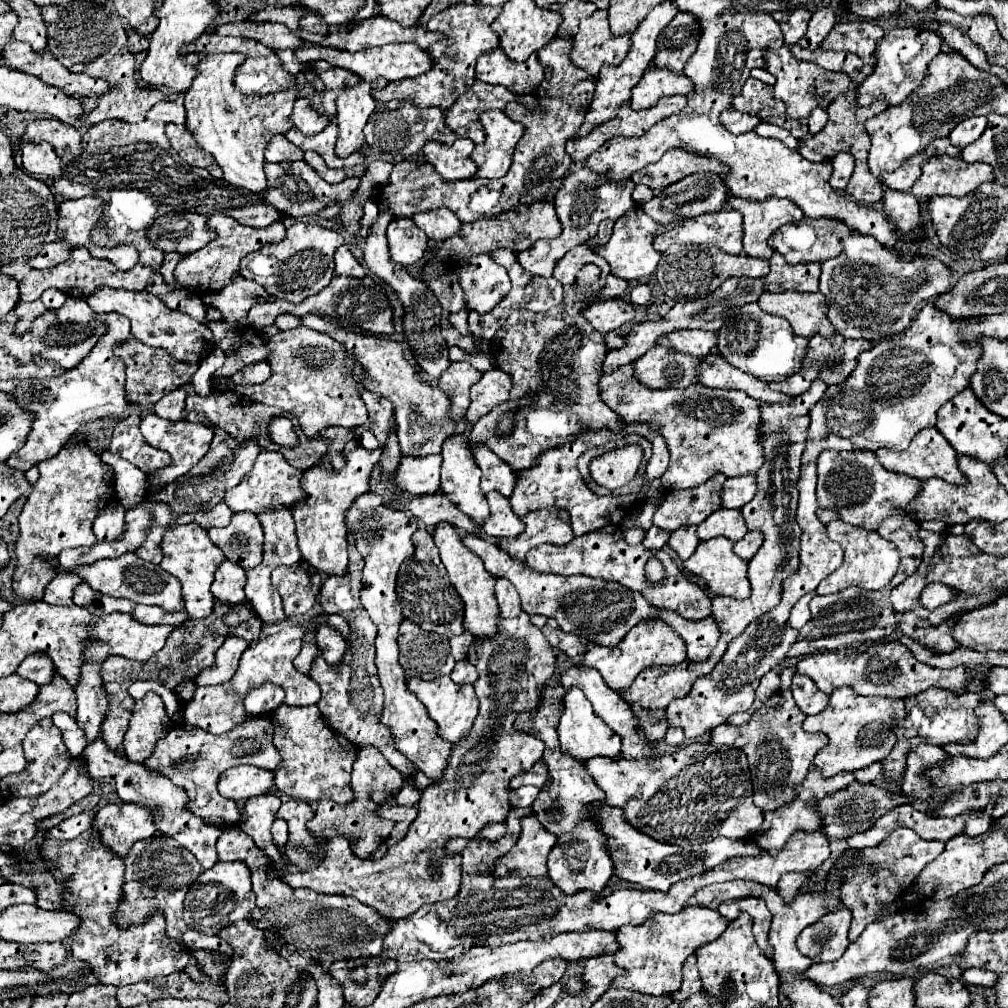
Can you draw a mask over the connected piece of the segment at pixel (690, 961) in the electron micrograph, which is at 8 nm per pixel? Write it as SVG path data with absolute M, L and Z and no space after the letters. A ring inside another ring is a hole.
M690 955L684 961L684 969L682 969L682 989L678 993L672 993L672 997L690 997L692 993L698 991L702 991L702 981L696 967L696 957Z

